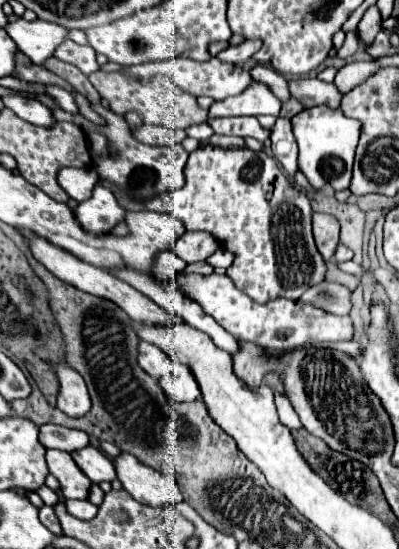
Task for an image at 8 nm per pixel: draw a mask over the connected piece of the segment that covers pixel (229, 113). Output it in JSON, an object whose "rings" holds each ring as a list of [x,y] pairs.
{"rings":[[[256,81],[256,85],[250,85],[246,93],[222,101],[214,101],[208,109],[208,119],[214,117],[236,117],[236,115],[278,115],[280,113],[280,101],[272,95],[272,91]]]}

